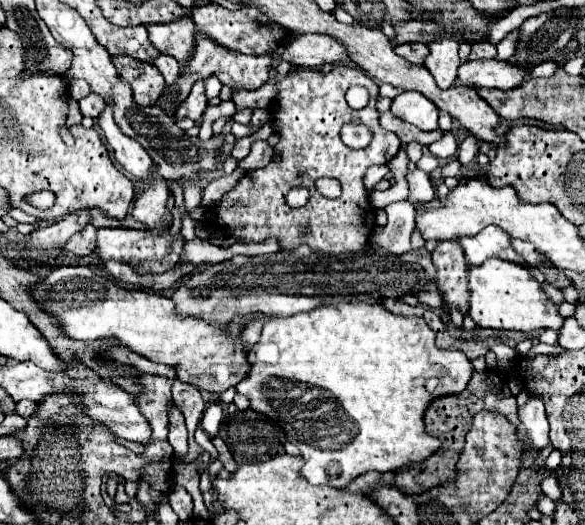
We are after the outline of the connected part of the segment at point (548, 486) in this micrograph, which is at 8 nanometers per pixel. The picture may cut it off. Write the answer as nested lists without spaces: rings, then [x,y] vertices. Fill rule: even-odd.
[[[556,475],[546,477],[541,483],[541,488],[542,491],[553,501],[561,499],[562,490],[559,487]]]

